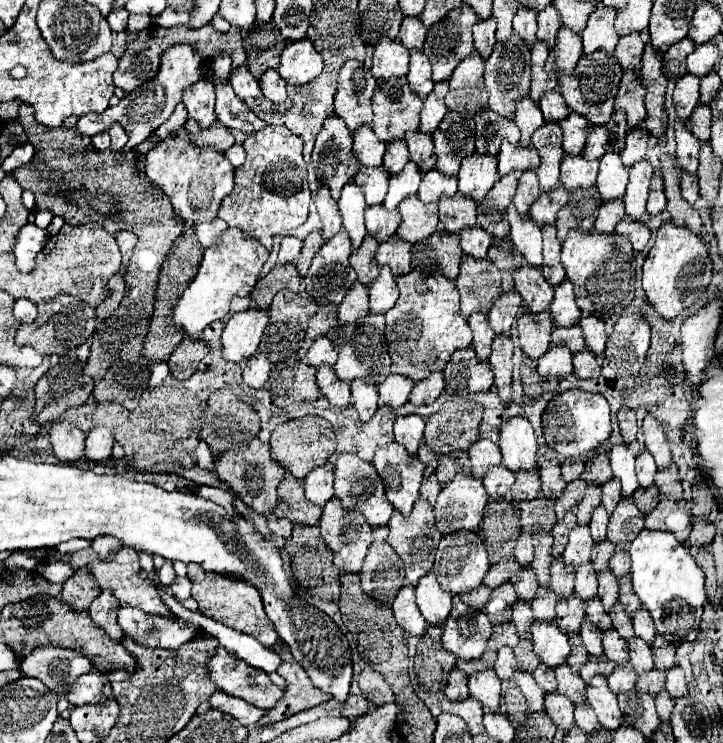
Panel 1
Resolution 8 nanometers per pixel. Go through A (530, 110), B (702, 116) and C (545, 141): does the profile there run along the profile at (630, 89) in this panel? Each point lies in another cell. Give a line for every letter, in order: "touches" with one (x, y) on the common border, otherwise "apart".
A: apart
B: apart
C: apart

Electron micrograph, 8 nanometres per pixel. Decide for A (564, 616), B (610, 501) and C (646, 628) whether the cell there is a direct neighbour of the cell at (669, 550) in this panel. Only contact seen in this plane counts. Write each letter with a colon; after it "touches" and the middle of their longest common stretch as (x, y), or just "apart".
A: apart
B: apart
C: touches (651, 618)

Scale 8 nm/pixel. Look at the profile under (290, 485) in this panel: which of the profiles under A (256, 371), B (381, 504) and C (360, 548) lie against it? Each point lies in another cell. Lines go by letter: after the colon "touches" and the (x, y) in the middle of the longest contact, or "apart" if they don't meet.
A: apart
B: apart
C: touches (320, 516)

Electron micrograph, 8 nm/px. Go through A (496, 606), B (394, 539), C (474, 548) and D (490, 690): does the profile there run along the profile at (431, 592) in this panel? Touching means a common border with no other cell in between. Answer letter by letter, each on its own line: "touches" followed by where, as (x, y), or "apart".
A: apart
B: touches (421, 577)
C: touches (441, 587)
D: apart

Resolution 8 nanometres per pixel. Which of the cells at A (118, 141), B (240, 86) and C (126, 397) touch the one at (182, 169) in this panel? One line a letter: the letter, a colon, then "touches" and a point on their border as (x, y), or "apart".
A: apart
B: apart
C: touches (163, 192)

